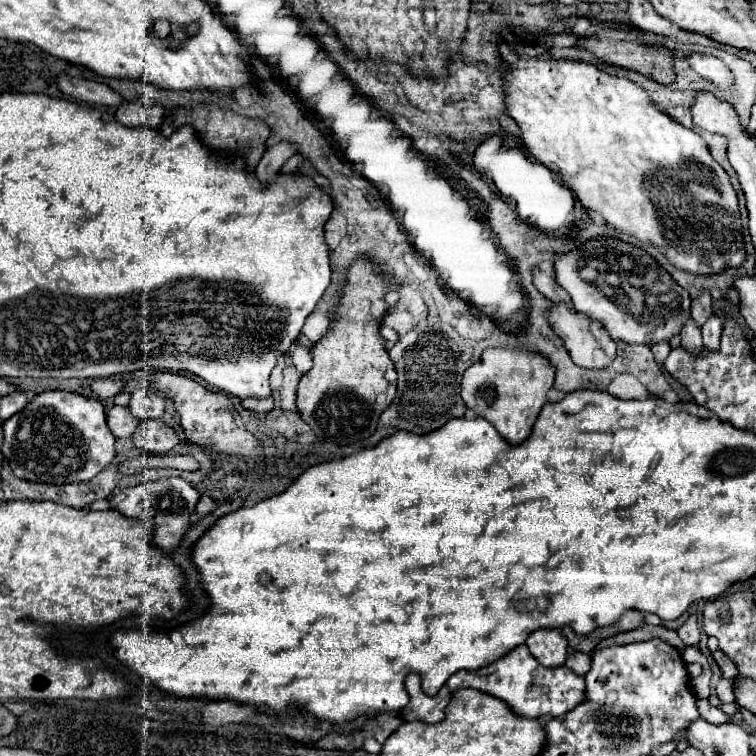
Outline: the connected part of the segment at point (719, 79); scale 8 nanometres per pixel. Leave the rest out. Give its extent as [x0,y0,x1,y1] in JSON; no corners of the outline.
[686,53,734,89]

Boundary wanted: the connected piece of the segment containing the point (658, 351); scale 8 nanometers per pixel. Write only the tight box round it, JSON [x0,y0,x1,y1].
[652,343,670,367]

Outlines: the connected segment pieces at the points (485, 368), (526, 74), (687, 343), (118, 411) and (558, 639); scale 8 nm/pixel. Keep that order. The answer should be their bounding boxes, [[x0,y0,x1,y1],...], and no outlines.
[[462,347,554,445],[506,51,746,275],[682,319,702,357],[108,405,140,439],[526,629,568,667]]

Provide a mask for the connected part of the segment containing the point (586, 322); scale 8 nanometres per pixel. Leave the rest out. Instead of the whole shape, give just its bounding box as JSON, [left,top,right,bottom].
[548,305,616,369]

